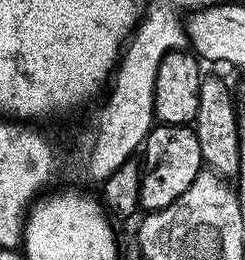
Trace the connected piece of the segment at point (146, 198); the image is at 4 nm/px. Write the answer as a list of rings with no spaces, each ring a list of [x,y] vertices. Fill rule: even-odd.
[[[161,124],[155,125],[150,133],[146,135],[144,143],[144,151],[146,155],[140,158],[141,175],[139,200],[143,211],[163,210],[168,208],[168,204],[175,202],[180,196],[184,196],[184,192],[188,192],[188,188],[192,184],[192,180],[196,180],[196,176],[202,173],[204,163],[202,161],[202,153],[200,152],[200,140],[196,140],[196,132],[193,125],[187,124]]]

